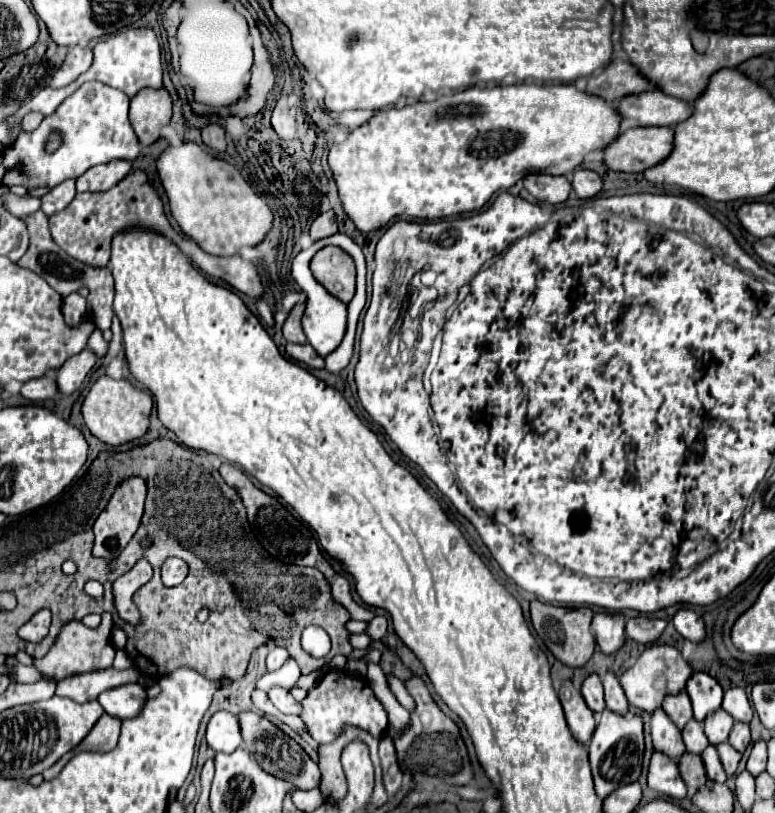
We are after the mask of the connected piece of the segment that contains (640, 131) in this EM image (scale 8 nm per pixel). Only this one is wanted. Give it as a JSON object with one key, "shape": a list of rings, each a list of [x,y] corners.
{"shape":[[[630,128],[604,152],[606,166],[620,172],[642,172],[670,156],[674,128]]]}

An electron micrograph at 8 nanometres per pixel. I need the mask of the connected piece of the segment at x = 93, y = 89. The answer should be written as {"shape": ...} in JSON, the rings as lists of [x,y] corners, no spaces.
{"shape":[[[86,82],[80,86],[70,98],[68,98],[68,156],[50,156],[44,150],[44,142],[52,130],[62,128],[62,116],[52,114],[42,120],[42,124],[26,132],[20,128],[18,140],[12,148],[4,152],[4,156],[20,156],[22,164],[18,166],[18,172],[22,174],[20,184],[26,186],[28,190],[38,188],[38,186],[48,186],[54,188],[60,182],[68,178],[78,178],[82,176],[88,168],[96,164],[110,162],[114,158],[126,158],[134,160],[140,152],[140,142],[128,122],[128,96],[116,88],[110,88],[100,82]]]}

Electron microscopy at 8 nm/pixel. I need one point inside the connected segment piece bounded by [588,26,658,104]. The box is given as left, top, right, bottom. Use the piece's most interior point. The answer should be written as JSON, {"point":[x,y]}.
{"point":[620,79]}

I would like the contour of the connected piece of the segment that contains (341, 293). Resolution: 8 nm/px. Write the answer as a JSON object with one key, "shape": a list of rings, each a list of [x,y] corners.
{"shape":[[[336,246],[322,248],[310,264],[314,278],[340,302],[348,304],[354,296],[354,260]]]}

